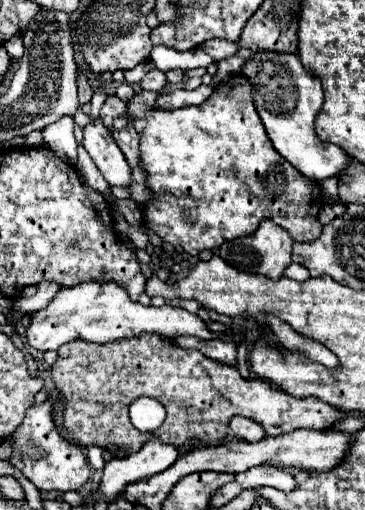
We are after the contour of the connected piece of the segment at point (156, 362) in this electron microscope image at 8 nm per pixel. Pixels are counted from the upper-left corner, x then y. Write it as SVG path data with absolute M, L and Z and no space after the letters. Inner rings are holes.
M156 334L148 336L138 336L138 338L124 338L124 340L114 340L106 344L92 344L84 340L72 340L70 344L60 346L58 358L54 366L50 368L52 382L56 390L64 396L66 408L64 408L64 428L70 440L74 440L82 448L90 446L100 446L108 450L116 458L130 456L138 452L148 440L156 438L172 446L184 446L192 438L198 438L200 442L206 444L218 444L224 442L226 432L228 432L228 422L234 414L244 414L246 418L252 418L260 422L266 430L268 436L280 436L284 432L292 432L298 428L308 428L308 430L324 430L328 424L334 424L336 420L342 420L344 414L330 404L324 404L318 398L296 398L290 396L288 392L280 392L280 388L272 388L268 380L260 378L242 378L238 368L214 362L206 358L200 350L196 348L180 348L174 342L160 338ZM140 396L150 396L158 400L166 408L166 420L160 428L154 432L140 432L134 428L128 416L128 408L134 402L134 398Z

